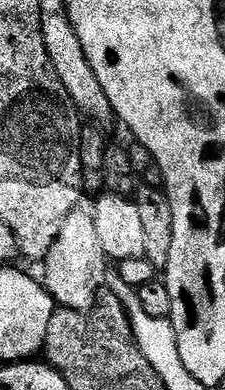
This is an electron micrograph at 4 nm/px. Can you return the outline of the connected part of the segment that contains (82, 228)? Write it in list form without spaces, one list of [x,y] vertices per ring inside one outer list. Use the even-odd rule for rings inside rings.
[[[76,210],[64,222],[64,230],[56,246],[46,255],[44,283],[58,308],[88,312],[98,302],[100,293],[107,287],[106,264],[108,257],[96,231],[96,222],[89,211]]]

